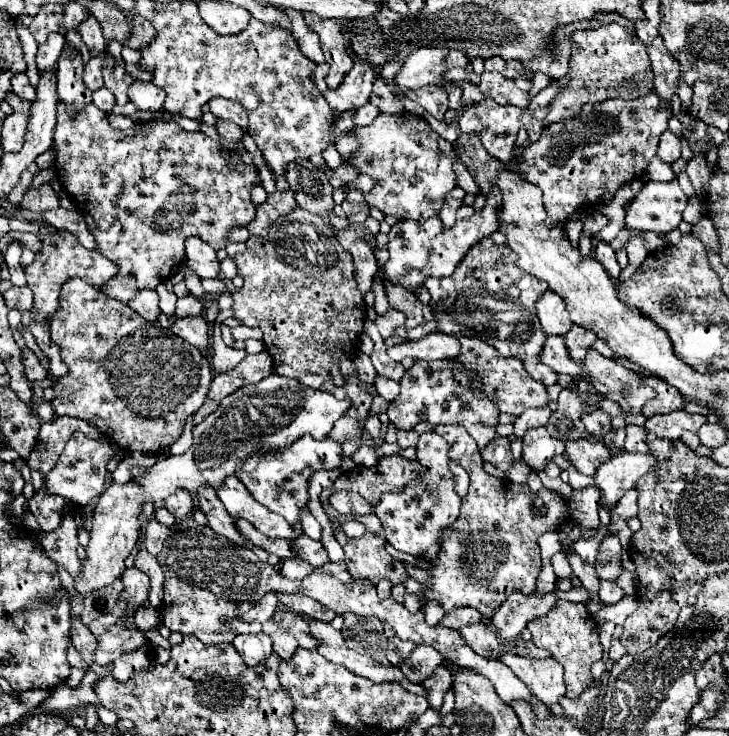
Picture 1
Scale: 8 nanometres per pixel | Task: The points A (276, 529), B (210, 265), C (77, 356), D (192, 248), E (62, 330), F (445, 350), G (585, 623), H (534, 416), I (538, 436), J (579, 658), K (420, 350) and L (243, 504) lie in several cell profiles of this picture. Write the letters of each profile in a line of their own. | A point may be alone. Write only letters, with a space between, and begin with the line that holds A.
A L
B D
C E
F K
G J
H
I

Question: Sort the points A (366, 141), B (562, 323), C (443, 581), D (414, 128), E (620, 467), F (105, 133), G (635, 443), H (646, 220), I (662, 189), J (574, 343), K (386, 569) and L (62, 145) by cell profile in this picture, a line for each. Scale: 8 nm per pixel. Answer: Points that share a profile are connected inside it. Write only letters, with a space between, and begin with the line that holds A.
A D
B
C
E
F L
G
H I
J
K

